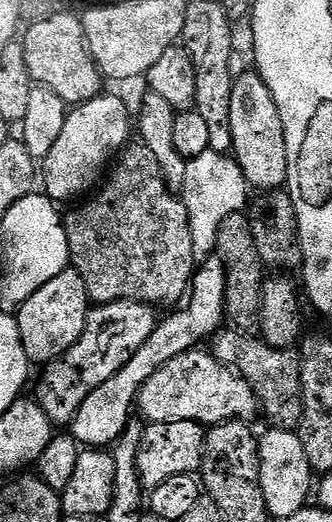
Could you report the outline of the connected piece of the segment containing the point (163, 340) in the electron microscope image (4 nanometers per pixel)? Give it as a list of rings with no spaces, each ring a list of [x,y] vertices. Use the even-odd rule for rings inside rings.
[[[212,256],[204,259],[194,269],[193,281],[187,291],[188,302],[189,306],[182,305],[176,312],[166,313],[169,315],[166,318],[164,315],[151,336],[147,336],[147,344],[143,344],[143,348],[139,348],[139,352],[135,352],[135,356],[131,356],[131,360],[127,360],[127,364],[123,364],[123,368],[119,368],[119,372],[107,380],[107,384],[99,384],[99,388],[95,388],[95,392],[83,400],[71,423],[71,433],[82,447],[112,447],[131,421],[132,414],[129,413],[134,413],[141,386],[147,384],[147,380],[173,357],[198,349],[204,338],[212,339],[222,329],[226,321],[225,266],[220,258]]]

